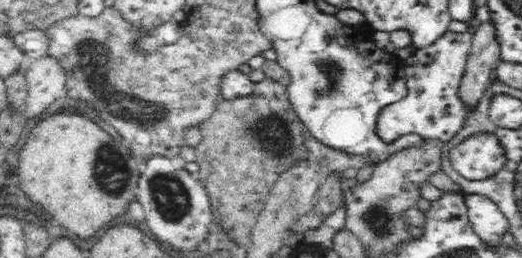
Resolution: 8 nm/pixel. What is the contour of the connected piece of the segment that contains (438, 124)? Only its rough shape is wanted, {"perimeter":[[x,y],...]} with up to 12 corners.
{"perimeter":[[473,29],[445,32],[401,63],[408,94],[377,115],[391,148],[452,142]]}

